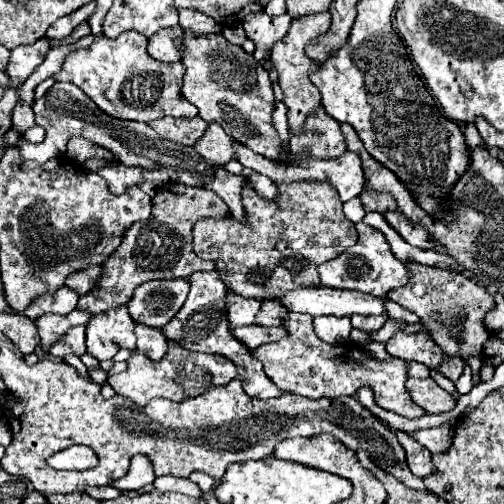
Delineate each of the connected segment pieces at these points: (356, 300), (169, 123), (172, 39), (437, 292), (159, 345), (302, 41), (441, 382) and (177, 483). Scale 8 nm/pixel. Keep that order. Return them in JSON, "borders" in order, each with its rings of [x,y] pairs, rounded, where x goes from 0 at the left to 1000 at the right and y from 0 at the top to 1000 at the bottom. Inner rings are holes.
{"borders":[[[[647,567],[627,571],[595,571],[587,579],[571,579],[556,591],[556,599],[575,619],[603,619],[615,627],[698,627],[698,623],[762,623],[766,627],[766,591],[730,587],[706,575],[667,575]]],[[[389,230],[389,234],[313,234],[294,242],[294,250],[306,254],[306,262],[329,278],[365,286],[365,290],[381,290],[413,254],[413,246]]],[[[357,52],[325,56],[325,60],[310,63],[310,71],[302,71],[302,79],[294,79],[294,107],[306,111],[310,119],[321,119],[321,123],[361,119],[365,91],[353,87],[353,79],[361,71],[365,71],[365,60]]],[[[806,520],[813,556],[806,567],[794,567],[770,583],[774,595],[790,599],[794,607],[817,615],[837,631],[837,643],[857,663],[861,679],[873,683],[873,690],[893,706],[933,710],[952,706],[960,710],[960,683],[972,675],[976,659],[964,651],[960,631],[972,615],[984,611],[984,599],[976,583],[960,571],[925,552],[921,544],[877,536],[865,528],[837,528],[829,520]],[[893,655],[913,655],[909,667],[901,667]]],[[[270,643],[266,659],[274,671],[274,690],[270,690],[274,698],[282,698],[306,714],[317,714],[317,706],[325,706],[325,698],[333,694],[329,667],[317,651],[294,651],[286,643]]],[[[651,20],[647,24],[631,24],[631,28],[615,28],[615,32],[583,36],[579,48],[575,48],[571,67],[560,79],[552,79],[544,87],[544,95],[540,95],[540,123],[544,123],[544,131],[554,143],[554,169],[563,190],[560,202],[571,210],[571,246],[575,246],[575,262],[583,270],[595,270],[595,262],[603,262],[603,246],[607,246],[611,226],[619,218],[627,218],[627,214],[639,214],[635,183],[623,175],[623,167],[611,155],[615,139],[627,143],[635,135],[635,123],[611,115],[603,107],[603,95],[623,75],[643,71],[655,60],[655,44],[659,44],[659,32],[655,32]]],[[[855,732],[853,734],[853,748],[861,750],[865,754],[865,760],[879,770],[881,774],[889,776],[895,784],[909,790],[909,782],[903,772],[903,764],[899,758],[877,746],[873,738],[869,738],[867,732]]],[[[321,944],[321,948],[310,948],[306,952],[306,968],[325,968],[325,972],[337,972],[337,976],[361,976],[361,980],[373,980],[373,984],[397,984],[397,968],[369,952],[369,948],[349,948],[349,944]]]]}

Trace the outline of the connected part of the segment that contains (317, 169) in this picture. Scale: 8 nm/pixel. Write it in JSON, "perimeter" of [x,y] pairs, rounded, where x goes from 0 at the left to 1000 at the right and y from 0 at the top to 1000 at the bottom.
{"perimeter":[[[468,294],[472,306],[472,321],[484,333],[500,333],[524,349],[532,349],[540,361],[548,365],[579,365],[579,361],[607,361],[607,357],[627,357],[627,361],[651,361],[667,373],[675,397],[694,397],[702,389],[710,389],[722,377],[722,341],[714,329],[714,310],[706,310],[702,302],[683,302],[683,310],[667,313],[667,317],[647,317],[647,321],[627,321],[627,325],[611,325],[611,321],[575,321],[567,333],[563,329],[548,329],[540,317],[500,302],[496,294]]]}

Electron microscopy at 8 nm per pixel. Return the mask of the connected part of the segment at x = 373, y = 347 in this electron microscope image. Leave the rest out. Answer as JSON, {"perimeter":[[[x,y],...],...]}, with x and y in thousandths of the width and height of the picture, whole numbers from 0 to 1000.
{"perimeter":[[[734,679],[734,683],[726,687],[726,698],[730,698],[734,706],[750,710],[750,714],[778,714],[778,710],[782,710],[782,706],[770,702],[766,679]]]}

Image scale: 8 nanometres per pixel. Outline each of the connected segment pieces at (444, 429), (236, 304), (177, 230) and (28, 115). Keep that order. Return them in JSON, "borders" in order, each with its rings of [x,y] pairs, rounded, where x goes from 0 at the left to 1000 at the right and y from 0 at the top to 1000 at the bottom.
{"borders":[[[[881,837],[869,849],[849,849],[849,853],[825,853],[817,861],[837,885],[845,885],[857,901],[873,901],[885,897],[897,881],[897,865],[901,865],[901,841],[897,837]]],[[[456,579],[452,583],[452,635],[456,635],[456,647],[476,651],[476,647],[504,643],[516,611],[520,611],[520,595],[484,591],[484,587],[472,587],[472,583]]],[[[337,361],[310,377],[310,389],[302,393],[302,429],[290,440],[270,440],[254,460],[246,464],[242,484],[230,492],[230,500],[218,508],[214,520],[206,520],[206,548],[198,552],[198,563],[190,575],[183,575],[175,587],[163,587],[155,595],[151,615],[167,615],[183,627],[214,619],[218,611],[254,607],[262,595],[262,583],[278,560],[313,556],[313,552],[373,552],[377,544],[393,536],[425,536],[425,516],[401,516],[381,496],[381,452],[393,437],[425,433],[425,437],[448,437],[456,425],[456,413],[440,393],[433,393],[425,381],[405,373],[365,373],[361,365]]],[[[36,202],[28,214],[24,232],[24,256],[48,264],[69,248],[69,228],[63,210]]]]}

